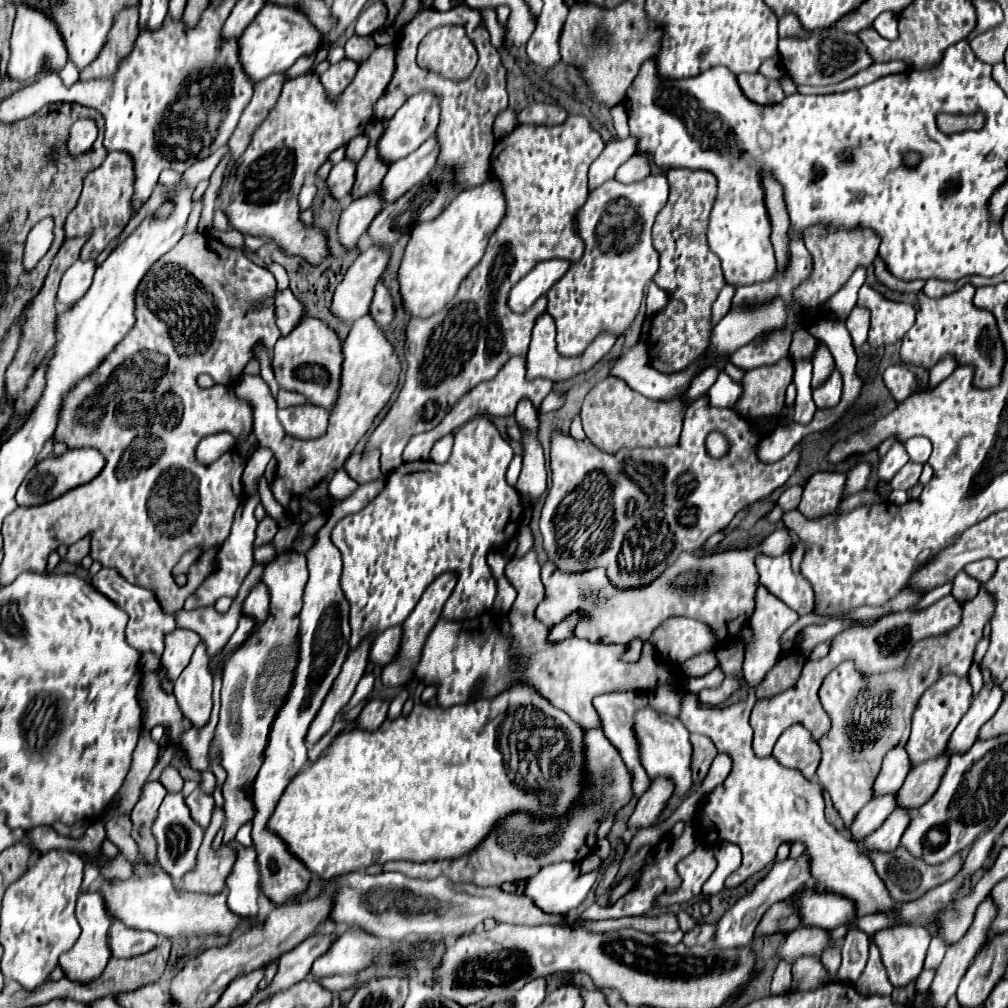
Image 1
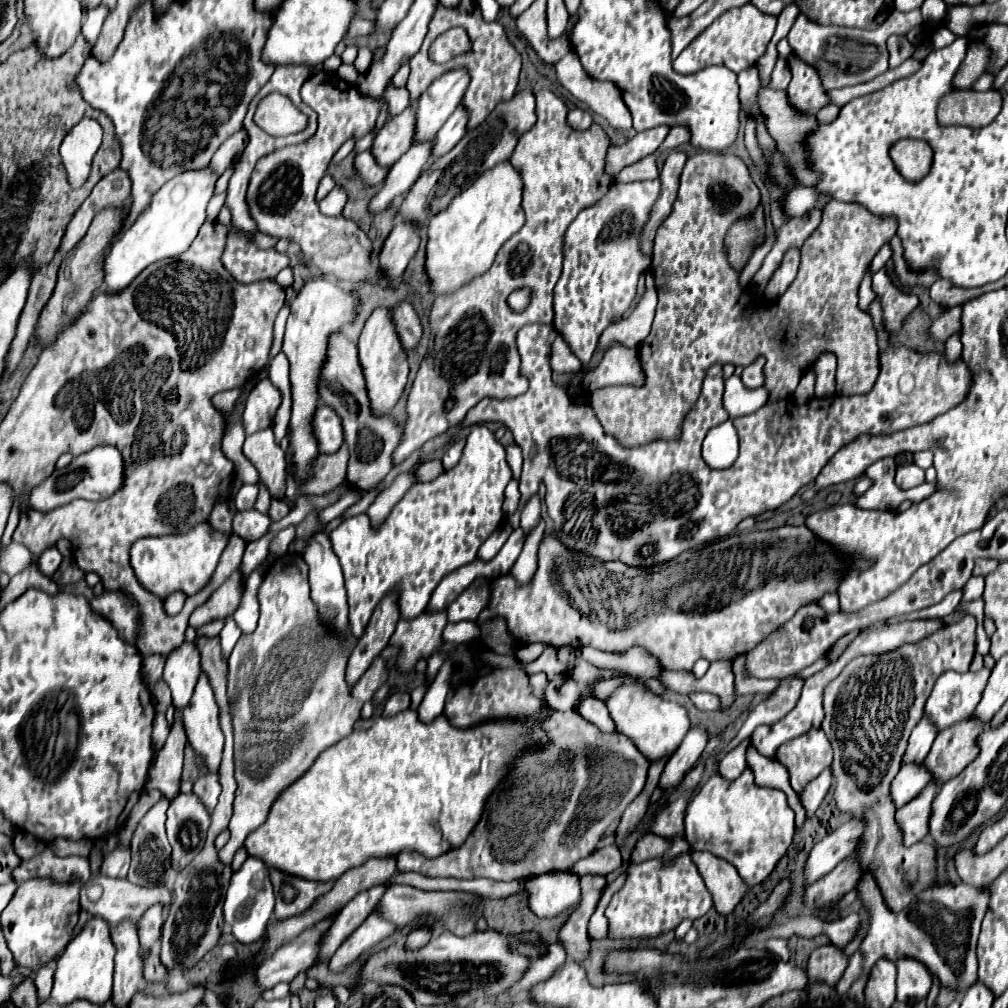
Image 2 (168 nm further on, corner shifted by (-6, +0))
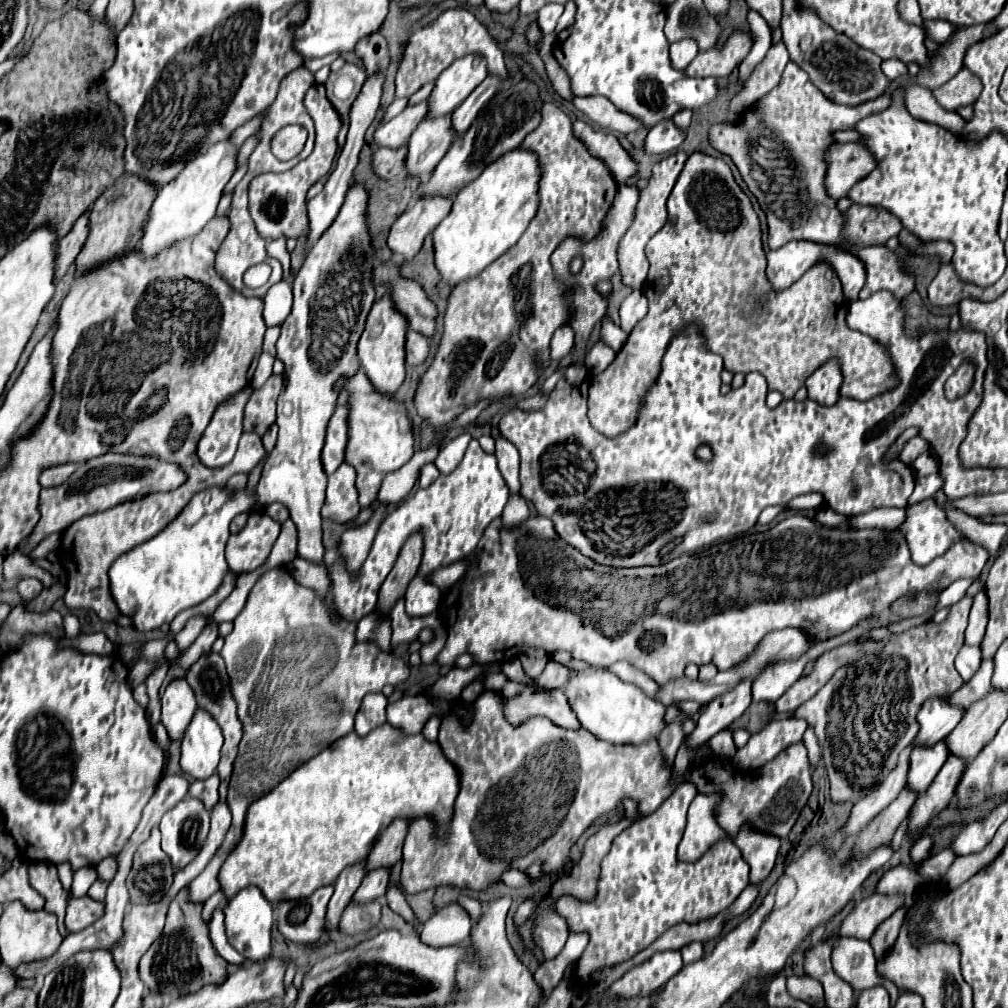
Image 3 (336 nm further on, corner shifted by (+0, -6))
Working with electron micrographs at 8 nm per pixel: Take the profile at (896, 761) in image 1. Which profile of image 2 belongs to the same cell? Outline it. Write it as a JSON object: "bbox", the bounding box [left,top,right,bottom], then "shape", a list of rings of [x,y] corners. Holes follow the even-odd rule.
{"bbox":[904,715,938,763],"shape":[[[924,715],[920,719],[920,723],[914,727],[912,735],[910,735],[908,753],[904,755],[904,763],[908,763],[908,761],[924,761],[924,757],[928,755],[936,735],[938,735],[936,725],[928,719],[928,715]]]}

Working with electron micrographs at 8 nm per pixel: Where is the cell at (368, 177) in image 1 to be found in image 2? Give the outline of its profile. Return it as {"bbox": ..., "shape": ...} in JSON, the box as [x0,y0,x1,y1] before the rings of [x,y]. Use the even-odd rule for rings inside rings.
{"bbox":[372,107,416,165],"shape":[[[408,107],[396,117],[388,117],[384,127],[378,131],[372,153],[380,165],[392,165],[396,163],[412,145],[414,141],[414,129],[416,129],[416,109]]]}

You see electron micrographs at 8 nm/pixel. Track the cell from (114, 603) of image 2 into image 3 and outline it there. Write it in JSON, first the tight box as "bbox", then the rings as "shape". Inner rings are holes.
{"bbox":[64,615,82,639],"shape":[[[66,615],[64,617],[64,631],[66,631],[68,639],[76,639],[82,633],[82,627],[80,627],[80,621],[78,621],[76,615]]]}

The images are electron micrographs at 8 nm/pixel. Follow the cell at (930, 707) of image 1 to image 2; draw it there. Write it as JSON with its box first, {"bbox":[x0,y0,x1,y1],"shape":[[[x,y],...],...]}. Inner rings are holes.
{"bbox":[926,667,990,729],"shape":[[[982,667],[976,673],[948,671],[940,675],[932,695],[926,701],[926,713],[932,717],[938,729],[952,725],[952,721],[962,721],[962,717],[970,717],[974,713],[990,673],[990,669]]]}

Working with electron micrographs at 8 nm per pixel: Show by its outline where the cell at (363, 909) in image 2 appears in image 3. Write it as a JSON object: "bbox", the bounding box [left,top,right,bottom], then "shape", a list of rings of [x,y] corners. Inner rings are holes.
{"bbox":[352,869,390,903],"shape":[[[376,869],[376,871],[370,871],[362,885],[358,887],[358,891],[354,893],[352,899],[358,899],[358,903],[370,903],[370,901],[376,901],[380,897],[386,895],[386,887],[388,887],[388,875],[390,871],[388,869]]]}

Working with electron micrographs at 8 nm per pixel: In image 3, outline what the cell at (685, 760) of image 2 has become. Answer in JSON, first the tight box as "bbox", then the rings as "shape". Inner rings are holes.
{"bbox":[686,679,752,749],"shape":[[[746,679],[746,681],[738,683],[726,695],[720,695],[720,697],[712,699],[708,703],[706,711],[696,721],[694,731],[686,737],[686,745],[690,749],[696,749],[704,741],[708,741],[712,735],[716,735],[718,731],[726,729],[734,719],[738,719],[746,711],[750,701],[752,701],[750,685],[752,685],[750,679]]]}

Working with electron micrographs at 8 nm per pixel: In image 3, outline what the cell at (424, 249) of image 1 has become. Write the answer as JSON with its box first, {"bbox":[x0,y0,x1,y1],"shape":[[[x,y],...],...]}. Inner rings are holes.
{"bbox":[432,149,538,287],"shape":[[[516,149],[490,163],[474,183],[458,191],[450,213],[432,231],[434,265],[446,285],[454,287],[460,281],[480,275],[520,239],[538,209],[538,179],[538,157],[526,149]]]}

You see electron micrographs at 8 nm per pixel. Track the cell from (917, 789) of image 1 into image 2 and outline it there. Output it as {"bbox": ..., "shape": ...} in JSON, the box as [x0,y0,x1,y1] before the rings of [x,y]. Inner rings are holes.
{"bbox":[924,715,986,785],"shape":[[[972,715],[938,733],[928,757],[924,759],[924,765],[932,769],[932,777],[938,785],[956,777],[972,757],[980,753],[978,735],[984,727],[986,723]]]}

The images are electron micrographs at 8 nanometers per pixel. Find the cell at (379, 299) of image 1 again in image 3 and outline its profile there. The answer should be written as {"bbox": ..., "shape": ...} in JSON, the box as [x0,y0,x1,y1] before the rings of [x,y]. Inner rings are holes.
{"bbox":[406,331,428,365],"shape":[[[416,331],[406,333],[406,363],[408,365],[420,365],[428,357],[428,339],[424,335],[418,335]]]}

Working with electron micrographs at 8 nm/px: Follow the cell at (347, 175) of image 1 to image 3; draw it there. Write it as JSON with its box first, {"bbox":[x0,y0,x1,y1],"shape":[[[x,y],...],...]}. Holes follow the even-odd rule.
{"bbox":[372,147,406,179],"shape":[[[406,147],[394,151],[394,149],[376,149],[372,155],[372,169],[380,179],[392,179],[398,177],[404,171],[404,157],[406,157]]]}

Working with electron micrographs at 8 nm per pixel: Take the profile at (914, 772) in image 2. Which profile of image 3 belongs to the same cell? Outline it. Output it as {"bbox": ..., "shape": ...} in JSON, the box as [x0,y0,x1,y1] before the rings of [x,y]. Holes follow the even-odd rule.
{"bbox":[906,741,950,793],"shape":[[[938,741],[934,747],[914,747],[910,755],[910,771],[906,775],[906,787],[918,793],[926,791],[948,755],[950,753],[944,741]]]}

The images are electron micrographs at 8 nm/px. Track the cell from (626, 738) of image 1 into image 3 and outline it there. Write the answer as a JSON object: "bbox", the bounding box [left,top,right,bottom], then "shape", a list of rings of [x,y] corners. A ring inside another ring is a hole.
{"bbox":[506,687,582,729],"shape":[[[526,687],[518,697],[506,701],[506,717],[510,723],[522,723],[526,717],[532,715],[544,715],[566,729],[582,727],[574,711],[570,711],[570,703],[566,703],[566,697],[560,689],[536,693],[530,687]]]}

